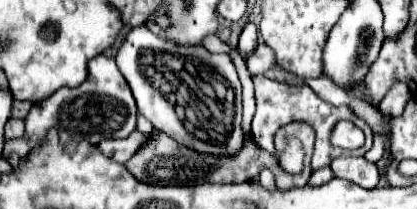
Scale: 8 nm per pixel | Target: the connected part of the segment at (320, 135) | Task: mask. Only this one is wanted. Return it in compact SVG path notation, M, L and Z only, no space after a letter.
M255 76L253 78L255 82L255 98L257 98L257 112L255 112L255 118L253 118L253 124L251 124L251 136L253 140L263 148L263 150L273 150L273 138L275 138L275 132L285 126L287 122L293 122L293 120L305 120L305 122L311 122L315 132L317 132L317 140L315 140L315 152L313 152L313 162L311 162L311 168L313 170L319 170L319 168L325 168L329 166L335 158L343 156L343 150L339 148L333 148L329 144L329 136L331 136L331 130L335 126L337 120L351 120L353 124L357 124L357 128L361 128L365 132L365 144L357 150L351 150L351 152L357 152L357 156L363 156L369 148L371 148L371 128L349 108L349 106L333 106L325 100L321 100L309 86L291 86L291 84L283 84L283 82L275 82L275 80L269 80L265 76Z

